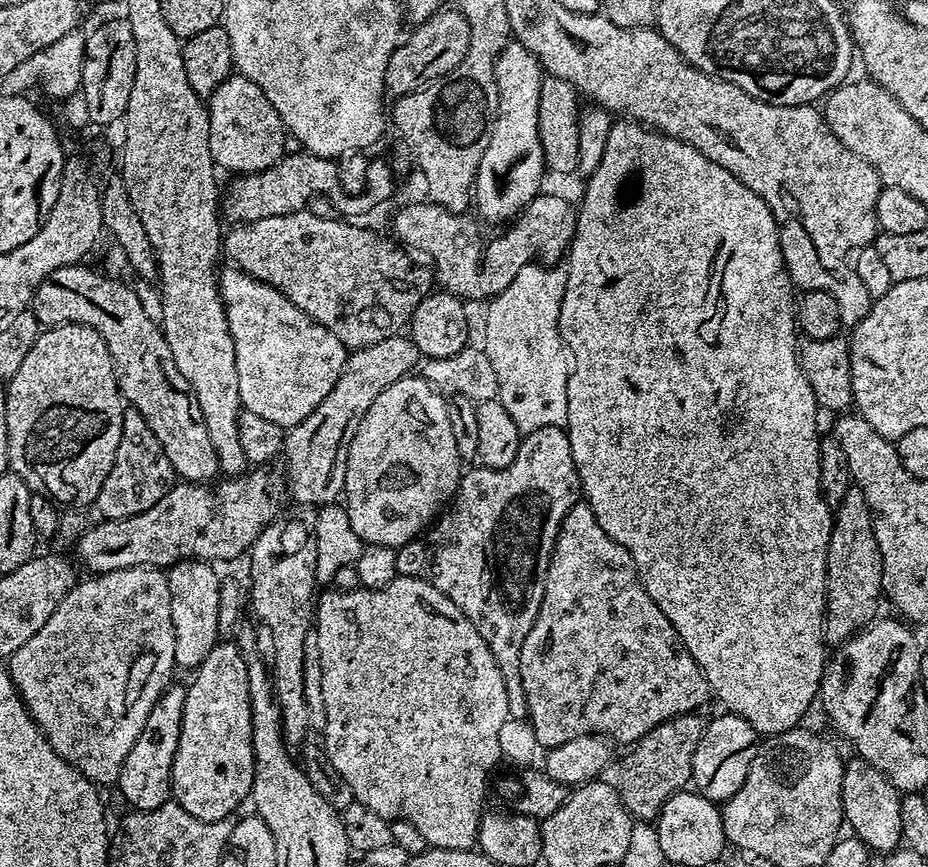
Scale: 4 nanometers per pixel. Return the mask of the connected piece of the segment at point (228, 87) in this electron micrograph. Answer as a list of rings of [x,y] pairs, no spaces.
[[[233,74],[228,76],[219,84],[212,95],[207,97],[208,117],[210,118],[210,154],[212,155],[212,163],[217,169],[225,170],[228,174],[238,174],[238,150],[274,150],[274,144],[286,144],[286,129],[282,118],[278,114],[278,110],[274,110],[274,106],[270,106],[270,98],[266,98],[266,94],[262,94],[262,90],[254,82],[250,82],[245,76]]]

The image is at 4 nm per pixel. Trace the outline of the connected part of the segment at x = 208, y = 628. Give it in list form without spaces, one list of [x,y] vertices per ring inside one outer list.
[[[180,560],[167,569],[166,575],[170,586],[170,616],[174,622],[174,662],[176,668],[195,670],[202,662],[206,662],[206,654],[221,643],[222,637],[218,630],[218,602],[220,601],[220,585],[222,576],[215,572],[213,565],[207,560]]]

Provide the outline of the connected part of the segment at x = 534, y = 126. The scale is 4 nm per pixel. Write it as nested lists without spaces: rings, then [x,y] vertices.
[[[509,42],[504,45],[500,57],[496,60],[496,85],[498,86],[498,110],[496,120],[492,123],[490,146],[486,146],[486,154],[482,154],[482,162],[478,166],[474,189],[474,212],[476,208],[475,215],[485,225],[488,223],[504,226],[514,221],[535,196],[541,195],[542,185],[546,180],[542,142],[538,138],[538,98],[542,90],[541,64],[526,46]]]

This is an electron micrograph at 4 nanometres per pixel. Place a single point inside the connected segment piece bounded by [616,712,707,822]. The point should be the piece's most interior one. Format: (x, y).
(660, 764)

